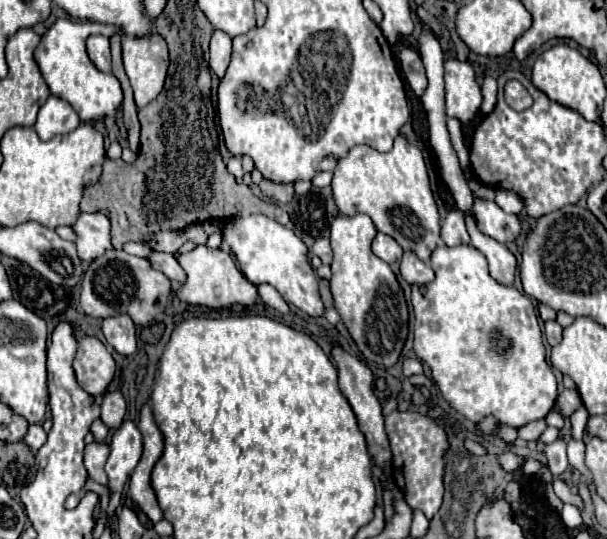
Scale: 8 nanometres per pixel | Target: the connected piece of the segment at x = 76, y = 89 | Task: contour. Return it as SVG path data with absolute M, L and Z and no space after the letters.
M56 20L56 24L52 28L48 28L48 32L42 36L36 52L34 52L34 58L40 66L40 72L50 88L50 92L66 102L70 102L70 106L76 110L76 114L80 116L82 122L98 122L98 120L104 120L104 118L114 118L120 108L122 108L122 86L118 82L118 78L114 78L114 74L104 74L100 72L88 58L86 54L86 38L88 34L103 34L107 37L112 36L116 32L120 32L120 28L116 26L108 26L104 24L96 24L96 22L74 22L74 20Z

